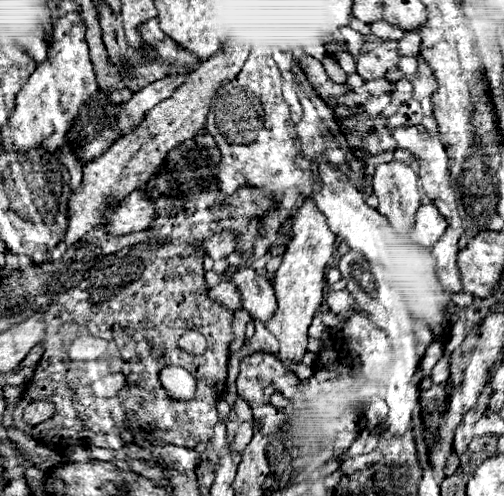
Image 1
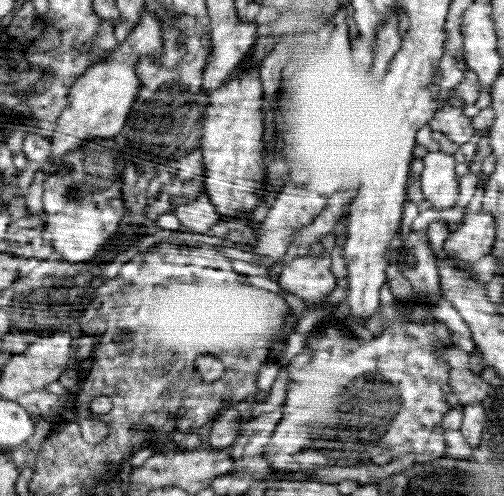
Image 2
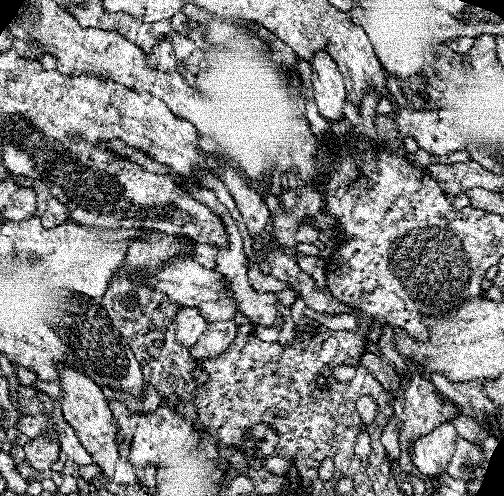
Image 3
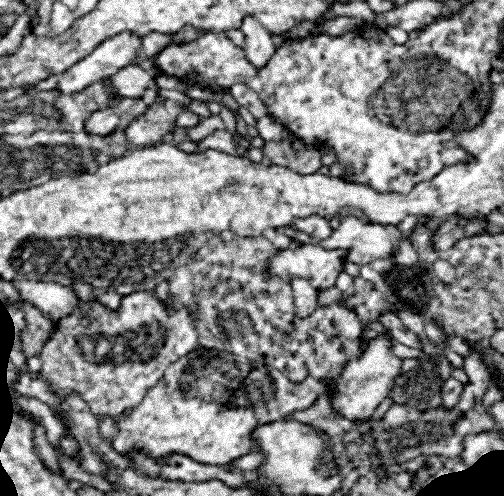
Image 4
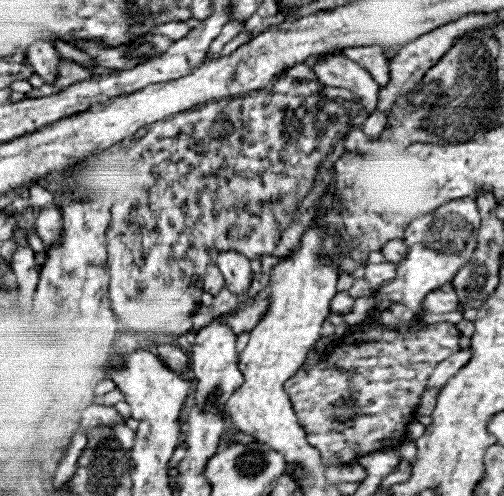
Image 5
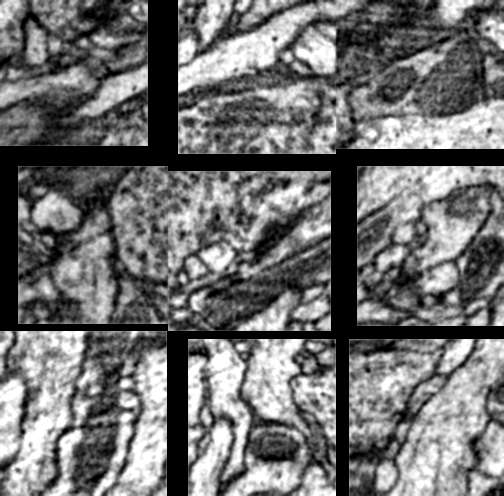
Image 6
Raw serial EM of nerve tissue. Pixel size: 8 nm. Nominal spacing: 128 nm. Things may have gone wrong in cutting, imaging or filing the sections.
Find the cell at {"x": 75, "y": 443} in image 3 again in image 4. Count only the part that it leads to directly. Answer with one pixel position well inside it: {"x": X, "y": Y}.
{"x": 178, "y": 466}

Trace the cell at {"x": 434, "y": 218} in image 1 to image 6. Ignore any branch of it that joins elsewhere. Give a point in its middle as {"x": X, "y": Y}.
{"x": 437, "y": 282}

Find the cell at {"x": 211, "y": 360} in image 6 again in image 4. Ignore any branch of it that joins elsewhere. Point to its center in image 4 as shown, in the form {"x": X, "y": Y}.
{"x": 322, "y": 267}

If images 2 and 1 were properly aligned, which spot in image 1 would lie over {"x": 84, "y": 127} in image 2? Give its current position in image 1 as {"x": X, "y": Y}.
{"x": 11, "y": 160}

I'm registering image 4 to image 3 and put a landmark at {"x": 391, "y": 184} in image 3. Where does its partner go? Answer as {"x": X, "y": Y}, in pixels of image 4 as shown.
{"x": 343, "y": 60}

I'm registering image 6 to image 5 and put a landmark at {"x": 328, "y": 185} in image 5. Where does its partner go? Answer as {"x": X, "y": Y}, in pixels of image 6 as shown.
{"x": 361, "y": 171}

